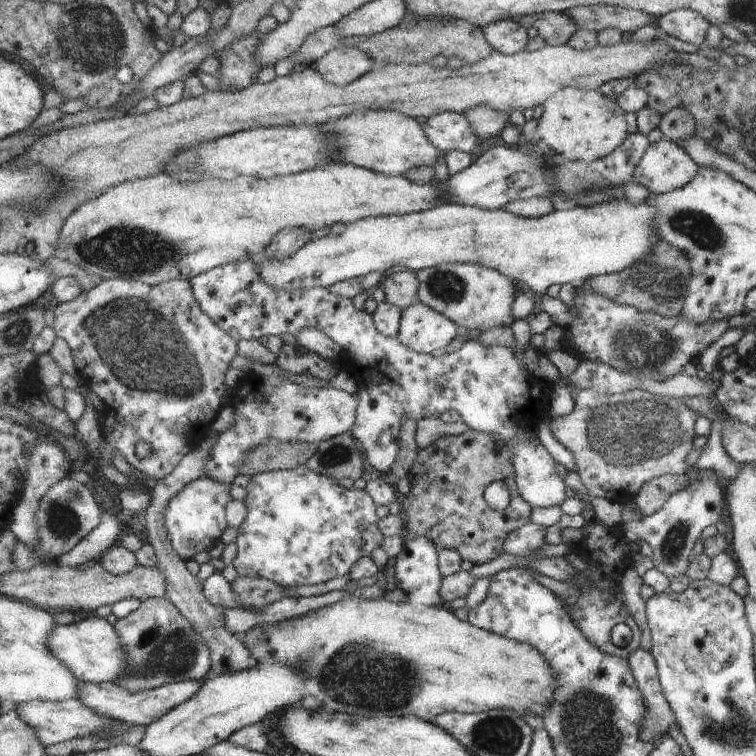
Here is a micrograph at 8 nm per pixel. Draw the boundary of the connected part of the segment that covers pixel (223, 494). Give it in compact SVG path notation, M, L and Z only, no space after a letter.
M204 476L190 483L169 502L164 515L164 528L167 528L167 536L175 552L184 561L193 560L193 556L199 552L208 552L219 542L225 529L230 527L226 518L227 504L233 500L230 488L229 484L222 484Z

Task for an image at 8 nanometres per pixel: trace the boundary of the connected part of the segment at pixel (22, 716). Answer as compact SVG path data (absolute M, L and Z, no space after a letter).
M79 699L57 702L31 700L31 702L18 705L15 710L19 714L19 720L29 724L35 730L35 736L39 738L39 744L43 744L43 748L59 744L59 742L69 742L73 738L83 738L83 736L99 736L101 740L113 740L113 738L125 736L131 730L131 725L127 722L113 722L112 718L93 712Z

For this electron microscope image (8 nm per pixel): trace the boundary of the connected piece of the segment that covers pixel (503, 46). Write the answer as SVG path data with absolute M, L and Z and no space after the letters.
M504 19L482 29L490 46L506 55L526 51L530 42L527 28L515 20Z

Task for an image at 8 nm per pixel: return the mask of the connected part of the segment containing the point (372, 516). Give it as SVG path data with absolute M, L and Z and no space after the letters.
M306 465L285 471L262 471L252 478L244 501L248 516L238 528L235 541L238 543L238 557L232 565L239 577L267 578L289 588L323 584L327 580L347 576L355 562L370 556L386 537L381 532L382 518L377 514L378 505L366 490L345 489L335 478L318 474Z

